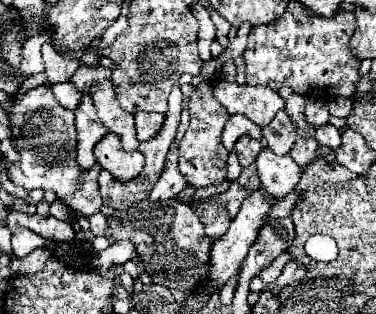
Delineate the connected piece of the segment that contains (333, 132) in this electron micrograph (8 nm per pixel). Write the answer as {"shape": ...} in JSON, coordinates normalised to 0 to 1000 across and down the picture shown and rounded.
{"shape":[[[856,395],[856,401],[846,401],[835,433],[840,433],[846,459],[872,465],[872,471],[883,471],[883,478],[894,478],[894,471],[904,465],[904,414],[888,408],[883,395]]]}

